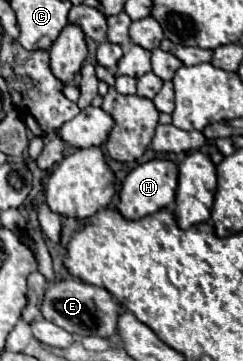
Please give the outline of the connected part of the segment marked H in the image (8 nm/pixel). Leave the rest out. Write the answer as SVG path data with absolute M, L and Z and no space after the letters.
M153 159L139 167L135 167L123 181L121 193L119 193L119 205L117 211L129 219L139 221L145 215L157 213L165 207L171 207L175 201L175 189L177 189L177 165L167 159Z

